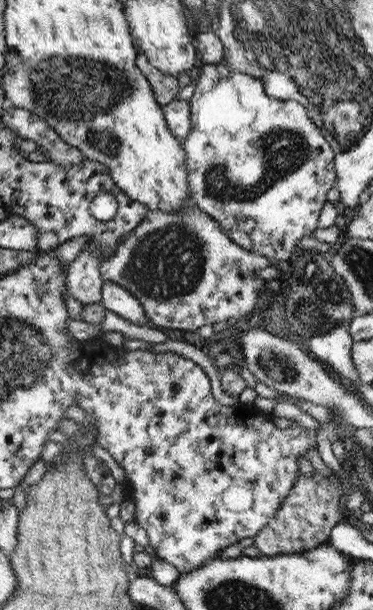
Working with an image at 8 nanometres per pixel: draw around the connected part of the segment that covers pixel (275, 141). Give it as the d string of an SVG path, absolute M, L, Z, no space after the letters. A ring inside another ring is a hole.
M225 63L203 64L196 78L196 88L193 96L188 102L191 105L191 131L187 138L182 141L185 154L188 155L188 192L191 194L191 201L201 207L205 213L212 215L213 218L220 222L222 228L227 232L228 236L236 242L237 245L243 246L252 253L264 255L269 260L279 263L285 263L290 255L296 251L295 245L305 237L311 236L311 231L317 229L317 217L320 217L323 209L323 203L327 201L325 195L335 183L335 149L331 143L324 137L320 126L316 125L305 109L304 105L295 100L281 101L275 97L269 97L264 89L264 82L260 78L255 78L249 74L241 73L233 70Z

